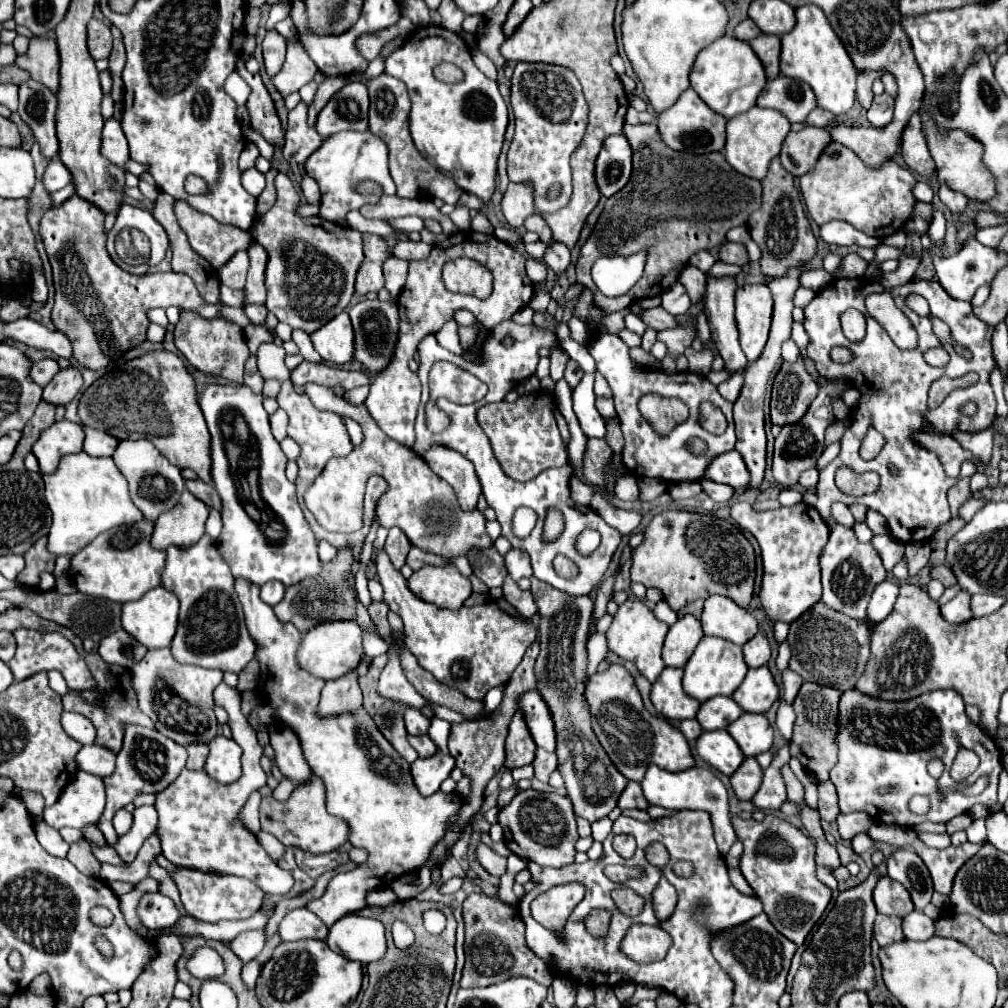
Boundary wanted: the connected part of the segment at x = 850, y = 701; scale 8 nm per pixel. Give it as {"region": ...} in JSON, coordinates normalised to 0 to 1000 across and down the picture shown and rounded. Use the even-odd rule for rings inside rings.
{"region":[[[850,684],[838,686],[832,697],[832,755],[824,763],[824,775],[832,787],[834,807],[838,805],[860,805],[866,813],[876,816],[888,816],[904,820],[916,814],[939,816],[953,807],[961,807],[965,799],[977,799],[983,803],[989,797],[991,767],[995,763],[993,745],[985,739],[985,733],[975,723],[961,715],[957,709],[957,697],[945,684],[932,684],[918,688],[910,693],[896,697],[880,697],[854,689]],[[952,742],[967,745],[973,753],[971,763],[957,773],[959,779],[969,775],[975,767],[981,767],[981,781],[971,791],[953,791],[949,775],[943,773],[941,763]],[[922,753],[934,753],[938,765],[932,773],[920,767]],[[874,781],[886,781],[884,787],[872,789]],[[930,785],[936,787],[932,793]],[[906,789],[920,789],[924,795],[922,807],[908,809],[902,803]]]}

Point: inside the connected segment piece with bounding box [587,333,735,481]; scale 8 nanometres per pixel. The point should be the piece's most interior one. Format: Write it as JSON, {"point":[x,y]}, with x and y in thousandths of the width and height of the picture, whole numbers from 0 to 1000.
{"point":[641,450]}

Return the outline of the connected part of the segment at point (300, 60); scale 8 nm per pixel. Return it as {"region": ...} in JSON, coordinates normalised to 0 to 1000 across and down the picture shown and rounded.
{"region":[[[287,43],[285,45],[285,61],[283,61],[281,68],[269,80],[271,80],[273,88],[281,96],[285,96],[287,92],[297,90],[301,84],[311,80],[313,72],[314,72],[314,66],[307,59],[307,55],[299,47],[299,43]]]}

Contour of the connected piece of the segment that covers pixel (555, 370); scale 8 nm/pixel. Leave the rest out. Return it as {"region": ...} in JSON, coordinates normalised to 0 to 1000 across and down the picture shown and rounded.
{"region":[[[552,343],[547,347],[546,353],[546,374],[550,379],[559,375],[562,361],[565,356],[563,350],[556,343]]]}

